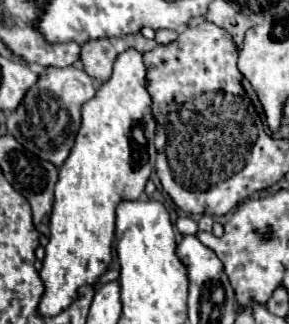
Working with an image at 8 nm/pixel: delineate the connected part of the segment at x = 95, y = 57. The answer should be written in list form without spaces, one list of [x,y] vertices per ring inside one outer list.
[[[141,33],[123,35],[123,37],[89,39],[81,45],[81,63],[83,63],[83,69],[93,79],[103,83],[107,81],[107,77],[111,77],[111,67],[119,53],[127,49],[137,49],[141,53],[147,53],[155,49],[155,45],[157,45],[155,39],[147,39]]]

